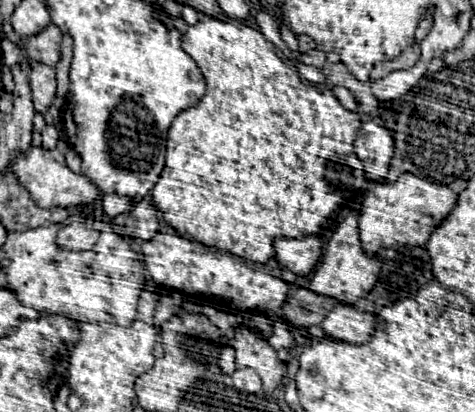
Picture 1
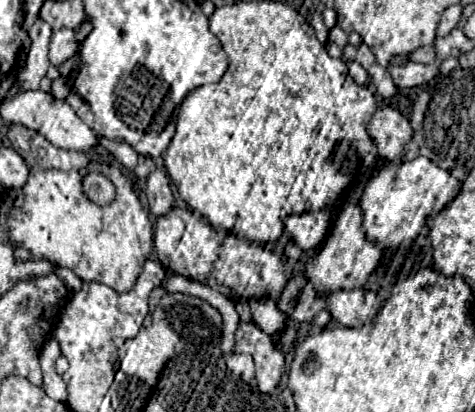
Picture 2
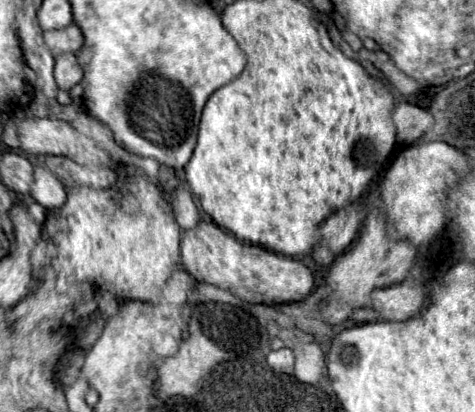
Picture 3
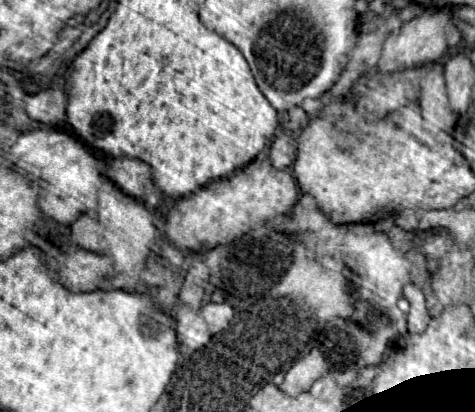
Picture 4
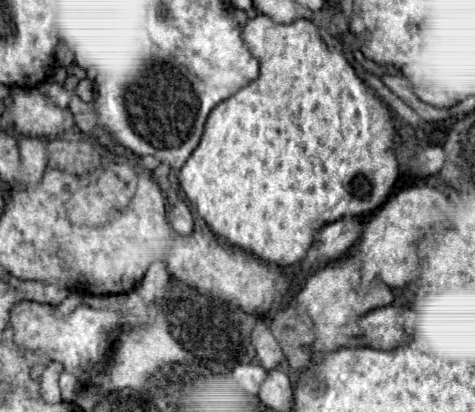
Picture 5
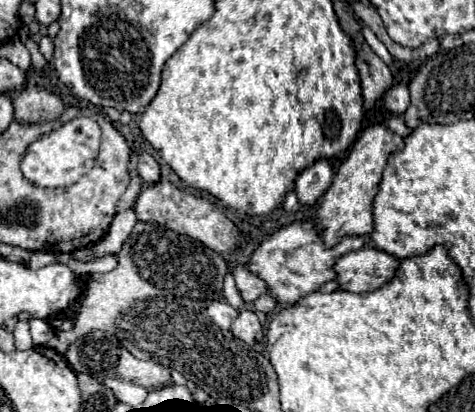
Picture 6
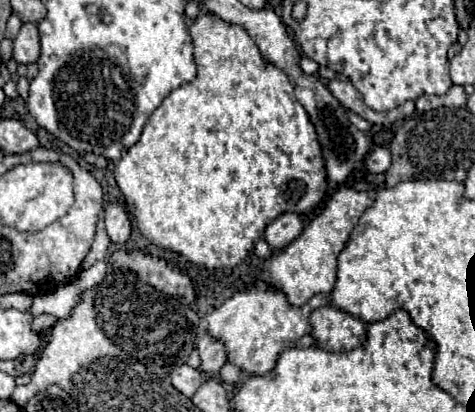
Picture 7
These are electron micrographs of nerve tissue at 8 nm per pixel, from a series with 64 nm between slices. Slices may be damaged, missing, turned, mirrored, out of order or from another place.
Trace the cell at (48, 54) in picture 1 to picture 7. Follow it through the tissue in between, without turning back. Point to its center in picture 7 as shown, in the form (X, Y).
(29, 9)

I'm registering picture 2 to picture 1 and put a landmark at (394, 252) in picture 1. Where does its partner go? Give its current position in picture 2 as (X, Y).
(401, 236)

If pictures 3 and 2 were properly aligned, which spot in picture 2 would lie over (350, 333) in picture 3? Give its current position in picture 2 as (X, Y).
(314, 340)

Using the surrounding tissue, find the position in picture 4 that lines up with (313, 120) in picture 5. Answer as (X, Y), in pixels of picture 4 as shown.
(148, 63)

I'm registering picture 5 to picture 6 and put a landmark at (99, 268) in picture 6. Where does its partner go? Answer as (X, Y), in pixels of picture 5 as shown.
(130, 320)

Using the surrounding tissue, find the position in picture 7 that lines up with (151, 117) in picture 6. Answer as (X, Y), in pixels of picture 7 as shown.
(128, 167)

